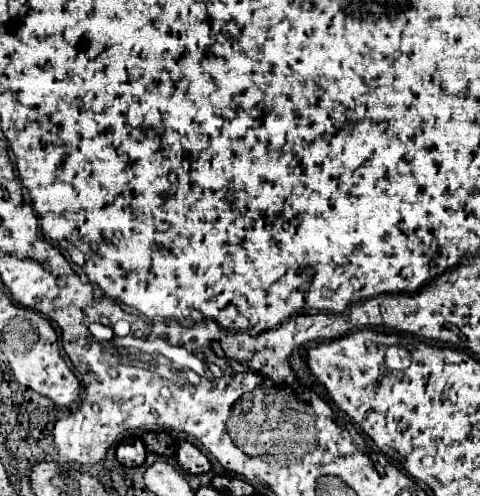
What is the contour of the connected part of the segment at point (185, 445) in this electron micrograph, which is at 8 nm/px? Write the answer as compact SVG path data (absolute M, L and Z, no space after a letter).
M182 441L182 443L178 445L176 461L178 461L178 465L180 465L186 473L192 473L192 475L208 473L208 471L212 469L210 459L208 459L200 449L196 449L192 443L188 443L188 441Z

